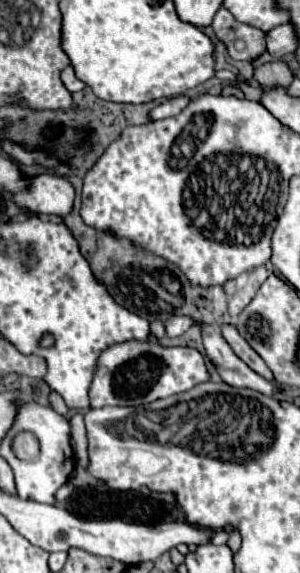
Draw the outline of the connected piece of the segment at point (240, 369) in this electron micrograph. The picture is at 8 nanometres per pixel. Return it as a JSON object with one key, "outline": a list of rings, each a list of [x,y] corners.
{"outline":[[[203,326],[203,346],[207,358],[215,364],[215,370],[223,378],[225,384],[235,388],[251,388],[261,394],[273,396],[275,392],[281,392],[281,388],[263,376],[255,374],[225,342],[221,336],[219,326]]]}

